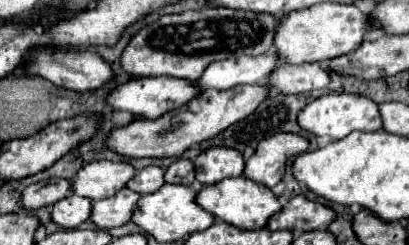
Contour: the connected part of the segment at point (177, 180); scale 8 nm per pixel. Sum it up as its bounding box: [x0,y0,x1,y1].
[166,158,196,186]

